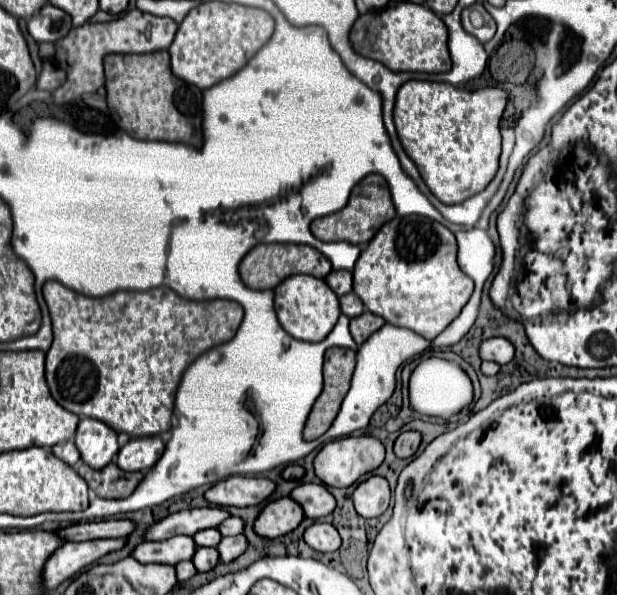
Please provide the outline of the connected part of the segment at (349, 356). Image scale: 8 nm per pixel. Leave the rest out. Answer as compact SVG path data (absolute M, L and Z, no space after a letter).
M331 347L325 353L325 367L323 367L325 387L307 417L303 429L303 437L307 441L321 437L331 427L333 419L339 413L341 401L349 391L353 369L355 369L355 351L345 347Z

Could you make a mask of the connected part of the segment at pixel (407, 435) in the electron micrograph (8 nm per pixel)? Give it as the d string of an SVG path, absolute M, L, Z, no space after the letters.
M403 431L395 441L395 455L401 459L413 457L415 451L419 449L419 443L421 443L419 431Z

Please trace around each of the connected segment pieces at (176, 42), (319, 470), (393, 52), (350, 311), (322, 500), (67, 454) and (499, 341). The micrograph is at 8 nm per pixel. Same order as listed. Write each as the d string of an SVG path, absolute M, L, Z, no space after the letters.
M223 1L201 3L187 13L175 33L169 47L171 69L179 79L193 83L199 89L207 89L237 73L237 69L241 69L269 41L271 35L273 19L263 9Z
M359 435L359 437L343 437L323 445L323 449L317 453L313 461L315 475L329 487L349 487L361 479L361 475L367 475L369 471L377 469L381 461L385 459L385 447L379 439L371 435Z
M403 1L359 15L349 31L349 41L355 53L373 61L381 61L391 71L443 73L451 69L447 51L447 27L431 9L425 9L423 5Z
M347 293L339 299L341 303L341 311L347 315L347 317L355 317L355 315L361 315L365 311L361 299L355 295L355 293Z
M301 483L291 491L291 499L303 507L305 517L319 519L335 509L335 497L319 483Z
M65 441L65 443L55 445L55 447L53 447L53 453L55 453L61 461L65 461L67 465L71 465L71 467L75 467L75 465L79 463L79 451L77 451L77 447L75 447L73 441Z
M491 337L491 339L485 339L481 341L479 345L479 357L481 359L487 359L487 361L495 361L499 365L505 365L513 359L513 345L511 341L507 341L505 337Z

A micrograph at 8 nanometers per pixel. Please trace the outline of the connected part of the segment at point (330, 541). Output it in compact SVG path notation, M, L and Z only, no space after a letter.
M313 523L305 529L303 533L305 537L305 543L315 549L315 551L337 551L339 545L341 545L341 537L337 533L337 529L331 525L331 523Z

